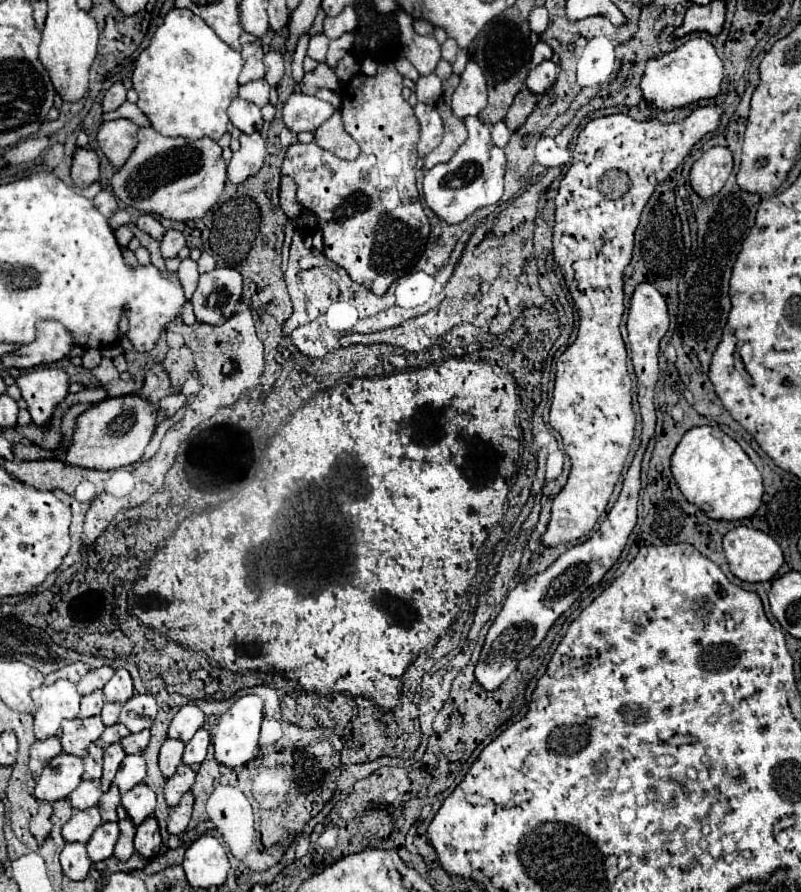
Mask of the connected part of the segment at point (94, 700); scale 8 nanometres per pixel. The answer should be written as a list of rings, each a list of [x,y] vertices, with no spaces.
[[[93,691],[85,697],[81,697],[81,711],[79,711],[79,717],[85,719],[85,717],[93,717],[93,715],[99,715],[101,709],[103,709],[103,691]]]

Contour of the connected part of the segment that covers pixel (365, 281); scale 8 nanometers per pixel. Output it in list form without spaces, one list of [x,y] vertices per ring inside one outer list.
[[[381,63],[375,75],[369,77],[357,73],[347,83],[343,83],[339,91],[343,127],[361,147],[361,153],[355,161],[341,161],[313,141],[307,145],[293,143],[287,149],[281,167],[281,173],[293,177],[297,183],[297,201],[319,217],[325,257],[341,265],[355,283],[365,285],[375,295],[383,295],[393,281],[413,271],[425,251],[429,237],[429,221],[415,187],[419,121],[413,115],[411,105],[401,95],[401,81],[403,77],[393,63]]]

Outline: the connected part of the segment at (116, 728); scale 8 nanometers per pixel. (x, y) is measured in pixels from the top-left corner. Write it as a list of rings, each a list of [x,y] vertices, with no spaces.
[[[115,723],[115,725],[111,725],[111,727],[105,727],[103,735],[97,739],[97,745],[99,745],[101,749],[107,749],[111,743],[119,741],[119,739],[125,737],[125,735],[129,735],[129,729],[127,729],[123,723]]]

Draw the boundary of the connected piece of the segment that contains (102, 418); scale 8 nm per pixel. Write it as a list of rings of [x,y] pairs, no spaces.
[[[131,395],[105,399],[89,407],[75,421],[73,441],[63,459],[65,467],[111,471],[117,467],[137,463],[155,431],[155,417],[157,417],[157,411],[151,407],[151,403]]]

